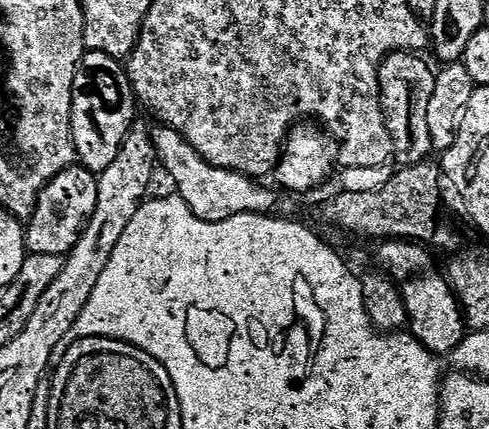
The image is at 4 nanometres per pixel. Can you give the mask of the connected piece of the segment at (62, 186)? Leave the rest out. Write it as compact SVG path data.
M82 165L67 167L60 175L53 177L53 181L49 181L45 189L41 189L35 211L25 223L28 252L33 255L66 257L75 248L83 230L89 225L93 209L97 209L98 184L96 172L89 171Z

